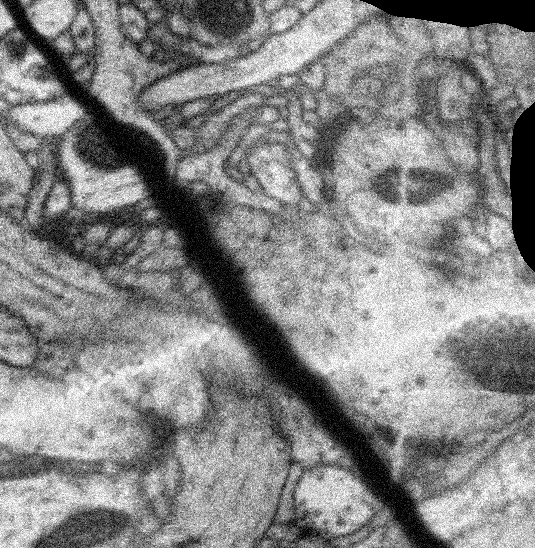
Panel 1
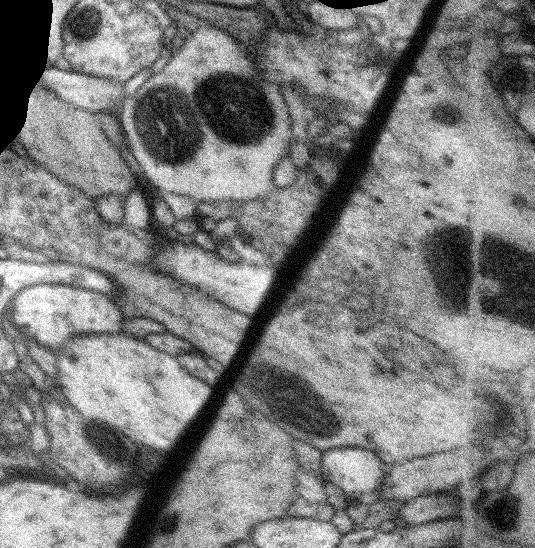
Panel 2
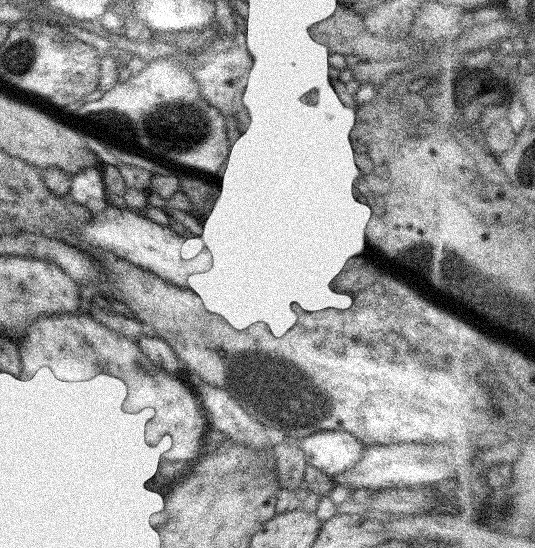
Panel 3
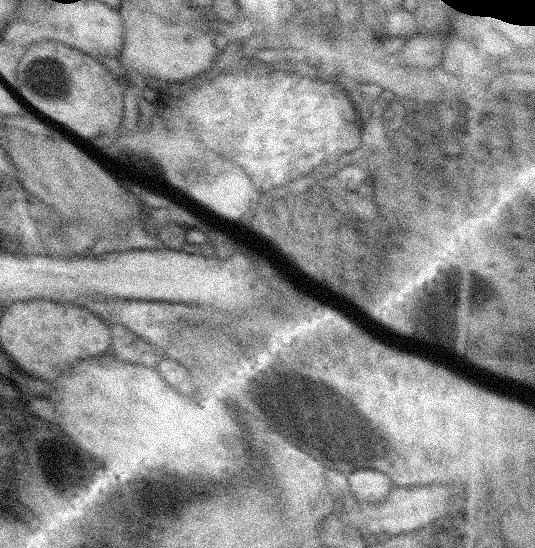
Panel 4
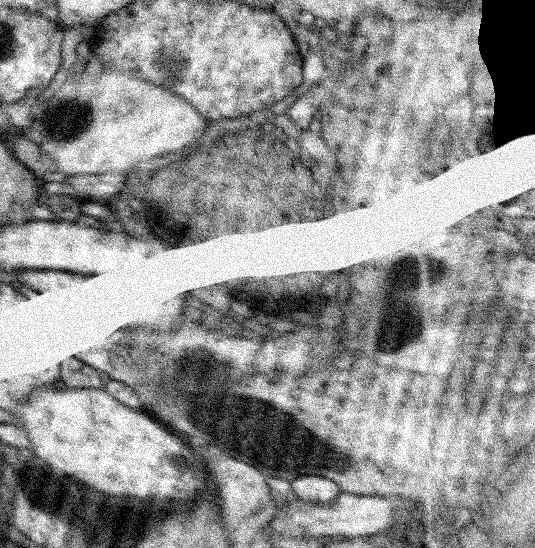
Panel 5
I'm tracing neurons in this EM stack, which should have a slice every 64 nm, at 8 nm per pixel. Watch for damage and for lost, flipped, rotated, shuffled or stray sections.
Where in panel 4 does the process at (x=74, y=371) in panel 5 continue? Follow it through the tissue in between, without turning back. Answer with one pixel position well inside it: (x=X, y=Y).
(x=129, y=348)

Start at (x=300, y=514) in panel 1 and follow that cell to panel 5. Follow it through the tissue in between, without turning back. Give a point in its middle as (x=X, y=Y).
(x=314, y=489)

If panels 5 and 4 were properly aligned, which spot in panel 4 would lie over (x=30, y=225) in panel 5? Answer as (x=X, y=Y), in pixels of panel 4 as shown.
(x=136, y=254)

